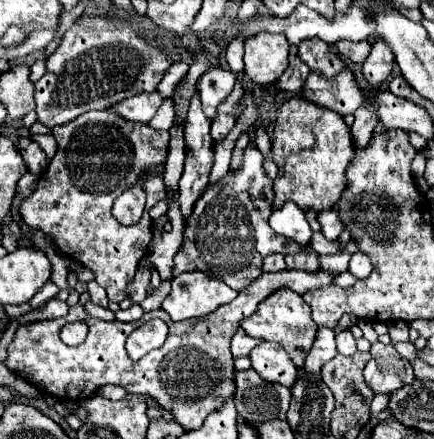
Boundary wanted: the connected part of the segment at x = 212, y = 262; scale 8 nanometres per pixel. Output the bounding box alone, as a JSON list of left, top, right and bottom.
[174,95,304,289]

